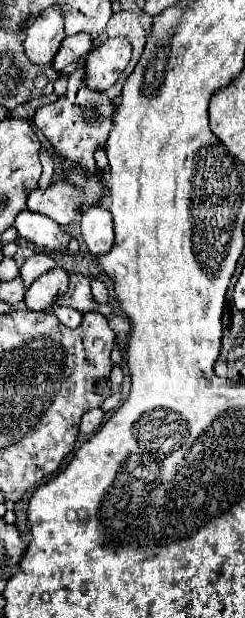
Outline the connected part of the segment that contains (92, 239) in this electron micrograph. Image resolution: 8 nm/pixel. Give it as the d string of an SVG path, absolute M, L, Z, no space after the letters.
M88 208L82 214L82 238L90 254L106 254L114 244L114 226L108 208Z

